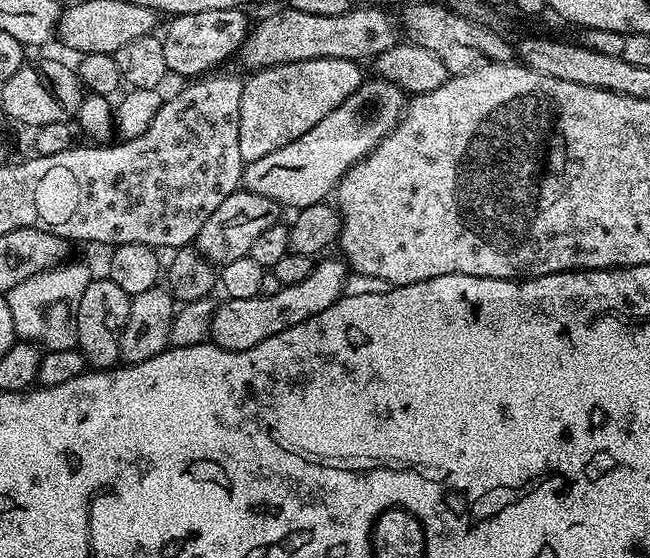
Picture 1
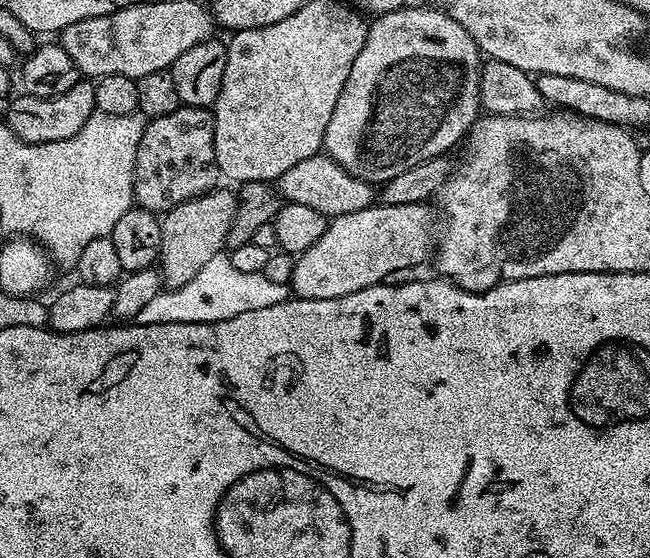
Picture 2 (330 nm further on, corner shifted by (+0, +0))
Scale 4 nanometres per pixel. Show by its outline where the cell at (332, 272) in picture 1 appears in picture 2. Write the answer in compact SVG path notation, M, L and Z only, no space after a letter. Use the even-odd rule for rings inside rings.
M373 202L368 208L331 217L326 234L322 234L310 250L295 257L291 291L301 300L342 298L385 283L394 270L420 266L434 252L432 216L428 207L427 203L398 206Z

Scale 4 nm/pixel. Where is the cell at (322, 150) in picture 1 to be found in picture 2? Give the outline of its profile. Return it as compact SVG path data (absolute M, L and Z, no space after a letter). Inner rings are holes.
M405 6L390 14L375 17L368 24L366 42L350 66L350 78L338 94L338 106L326 126L323 151L342 170L362 178L373 186L383 185L410 166L424 164L430 158L451 153L456 143L467 137L482 112L480 103L480 47L448 16L436 8Z

